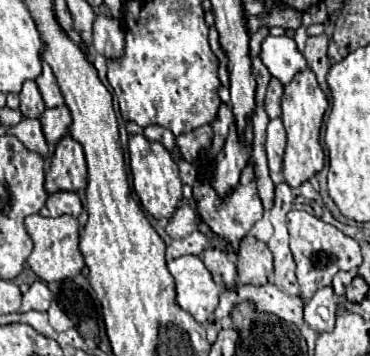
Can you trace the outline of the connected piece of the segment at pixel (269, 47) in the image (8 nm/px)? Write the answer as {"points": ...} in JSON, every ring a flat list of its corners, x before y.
{"points":[[268,35,262,41,260,59,268,67,272,77,276,77,282,85,288,85,292,81,292,77,306,67,304,55,296,49,294,39,286,37,286,35,282,35,282,37]]}

